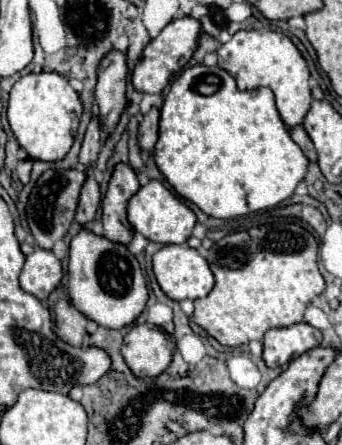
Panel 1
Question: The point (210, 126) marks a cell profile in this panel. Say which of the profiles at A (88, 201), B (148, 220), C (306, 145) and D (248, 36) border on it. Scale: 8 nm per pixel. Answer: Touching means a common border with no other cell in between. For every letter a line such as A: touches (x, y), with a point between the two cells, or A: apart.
A: apart
B: touches (181, 198)
C: touches (298, 146)
D: touches (255, 89)

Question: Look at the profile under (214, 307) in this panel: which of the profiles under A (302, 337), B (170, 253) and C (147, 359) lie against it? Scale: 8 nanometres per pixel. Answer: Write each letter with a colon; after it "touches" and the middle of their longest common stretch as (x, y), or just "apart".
A: touches (280, 327)
B: touches (212, 275)
C: apart

